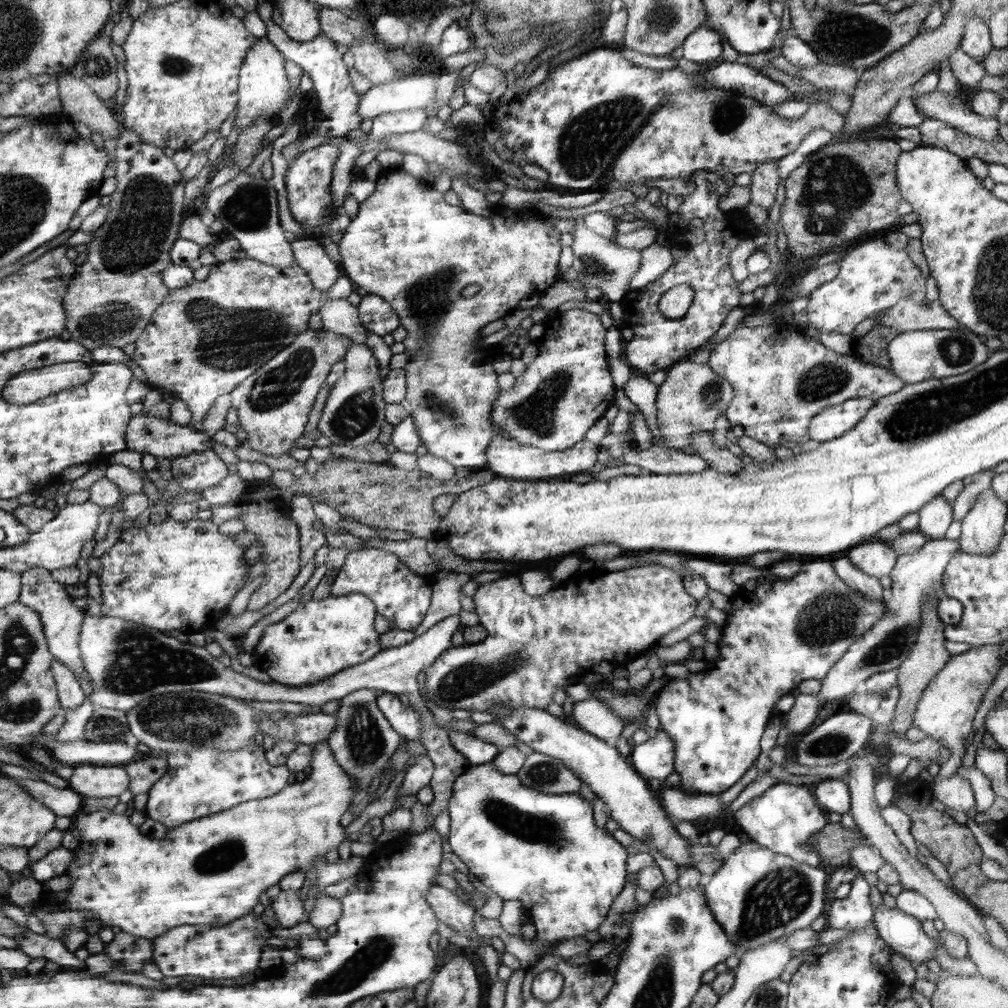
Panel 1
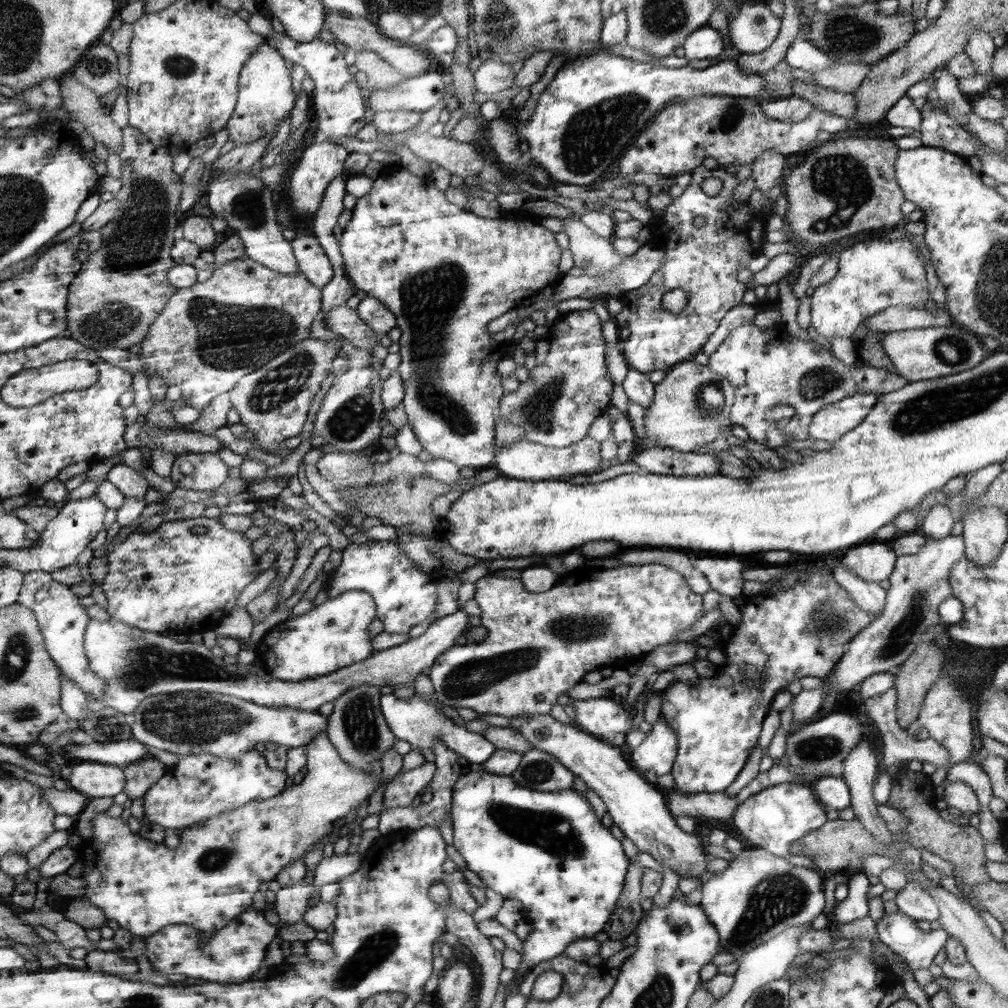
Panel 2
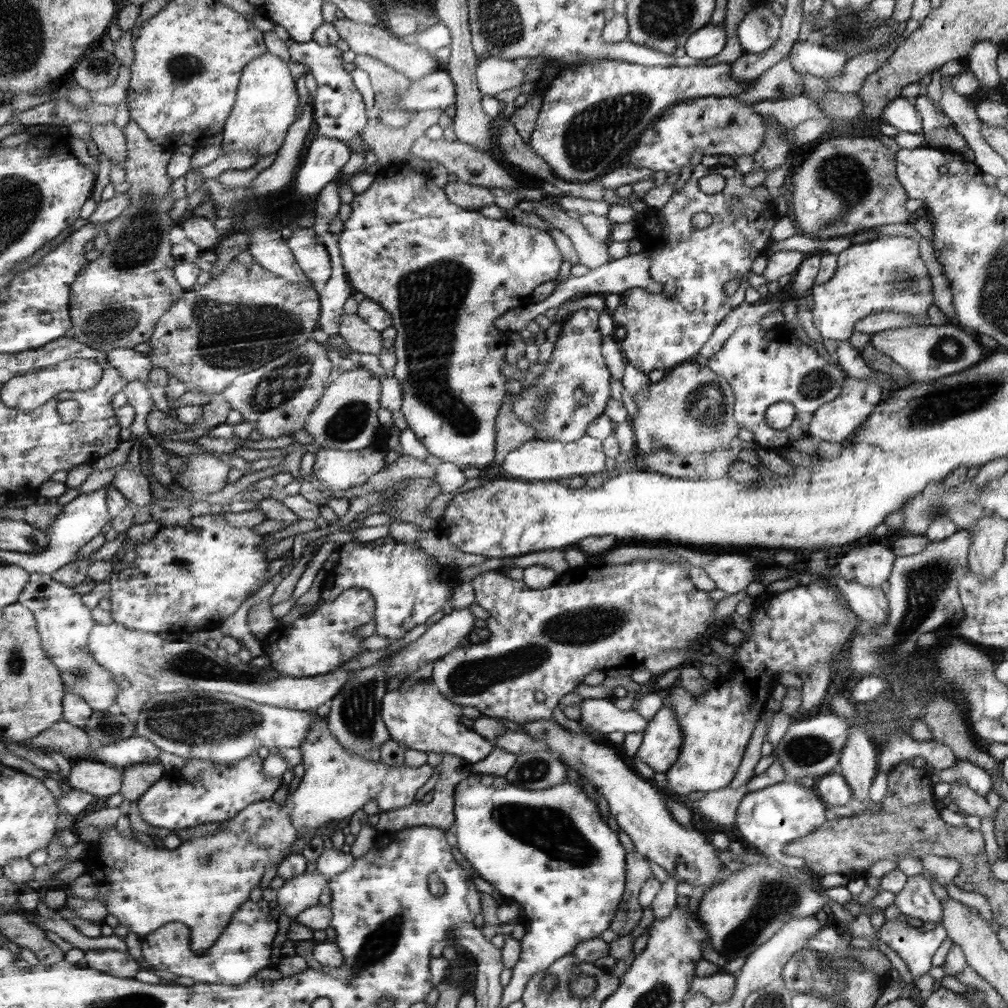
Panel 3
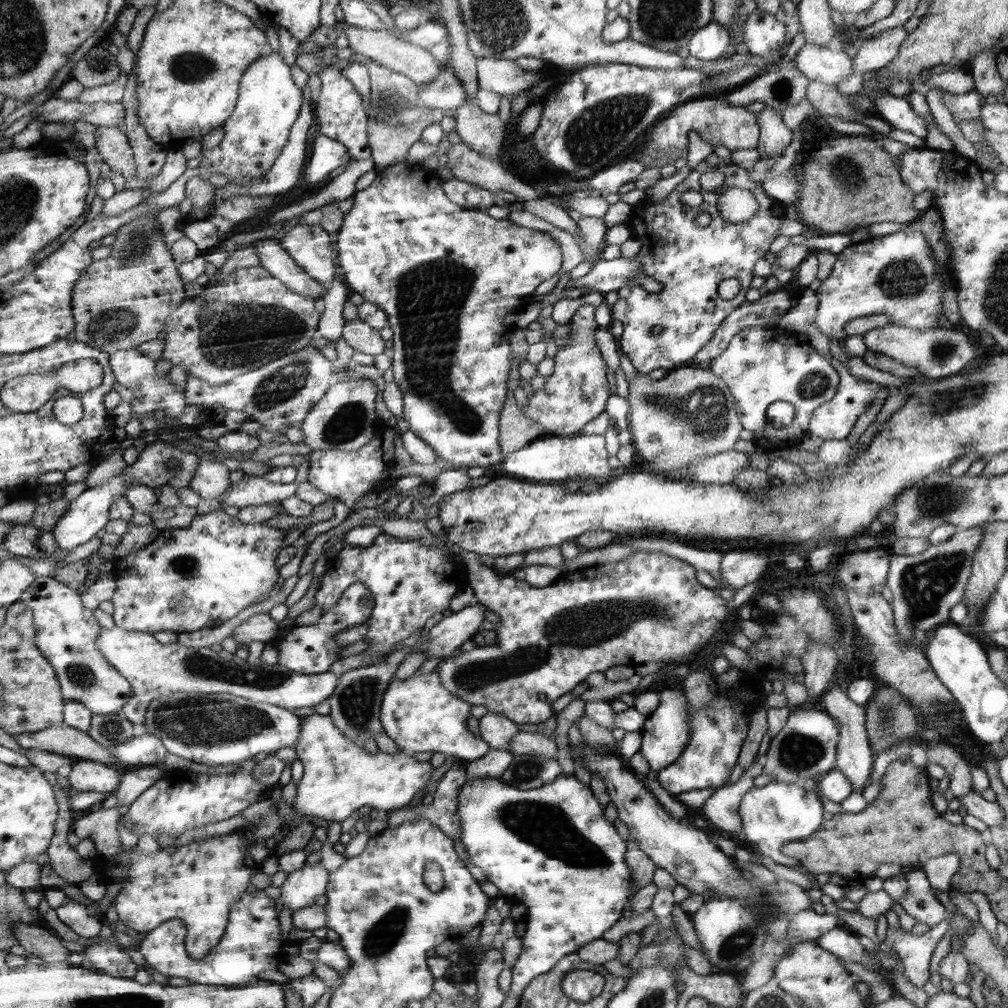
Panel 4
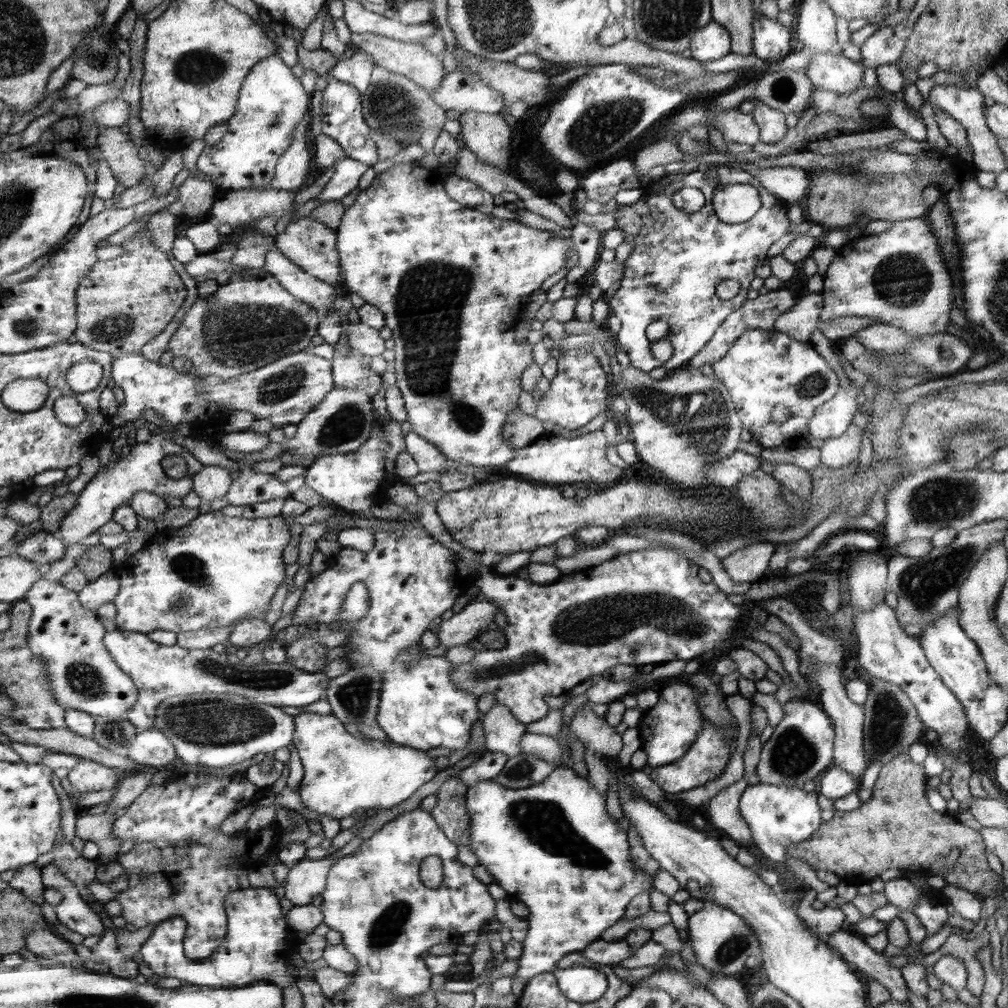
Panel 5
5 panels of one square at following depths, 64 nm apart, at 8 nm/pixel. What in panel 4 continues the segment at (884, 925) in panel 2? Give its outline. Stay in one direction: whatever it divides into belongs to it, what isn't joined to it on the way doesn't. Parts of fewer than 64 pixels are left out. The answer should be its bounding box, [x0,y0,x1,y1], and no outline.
[886,920,953,987]

